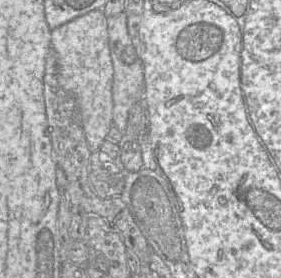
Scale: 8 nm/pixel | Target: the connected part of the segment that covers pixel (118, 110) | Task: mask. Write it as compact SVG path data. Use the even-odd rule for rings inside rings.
M115 60L112 85L112 125L125 131L131 106L144 101L144 70L142 61L132 64Z

